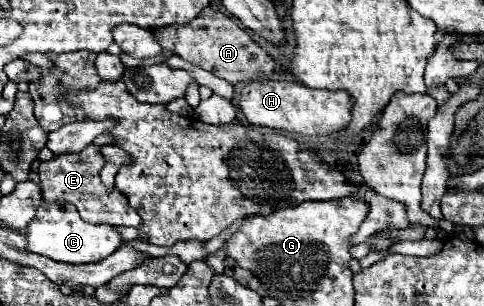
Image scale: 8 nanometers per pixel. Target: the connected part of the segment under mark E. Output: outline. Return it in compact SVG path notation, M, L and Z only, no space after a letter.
M90 145L88 149L80 153L62 153L56 155L54 159L40 163L38 175L40 175L40 187L42 187L42 197L46 201L68 201L76 205L80 217L88 223L106 223L106 225L130 225L138 227L140 225L140 215L128 207L128 201L120 191L106 189L100 183L100 169L104 165L104 157L100 155L100 149Z

